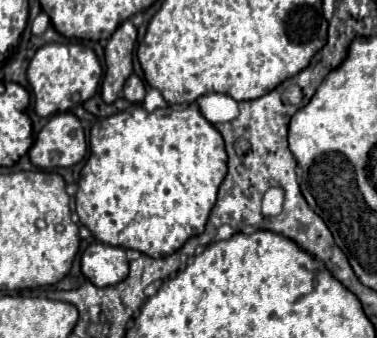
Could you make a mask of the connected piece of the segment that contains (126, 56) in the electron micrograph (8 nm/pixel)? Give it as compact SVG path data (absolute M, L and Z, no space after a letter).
M131 20L123 22L105 46L105 64L107 72L101 86L101 96L107 104L115 102L121 96L123 84L133 70L133 48L137 40L137 28Z

